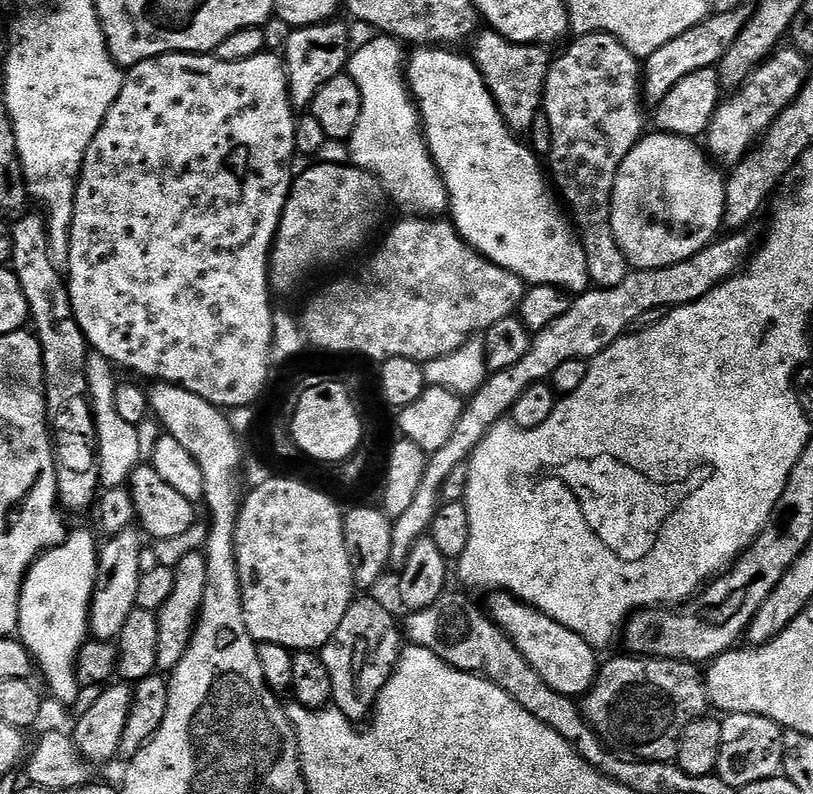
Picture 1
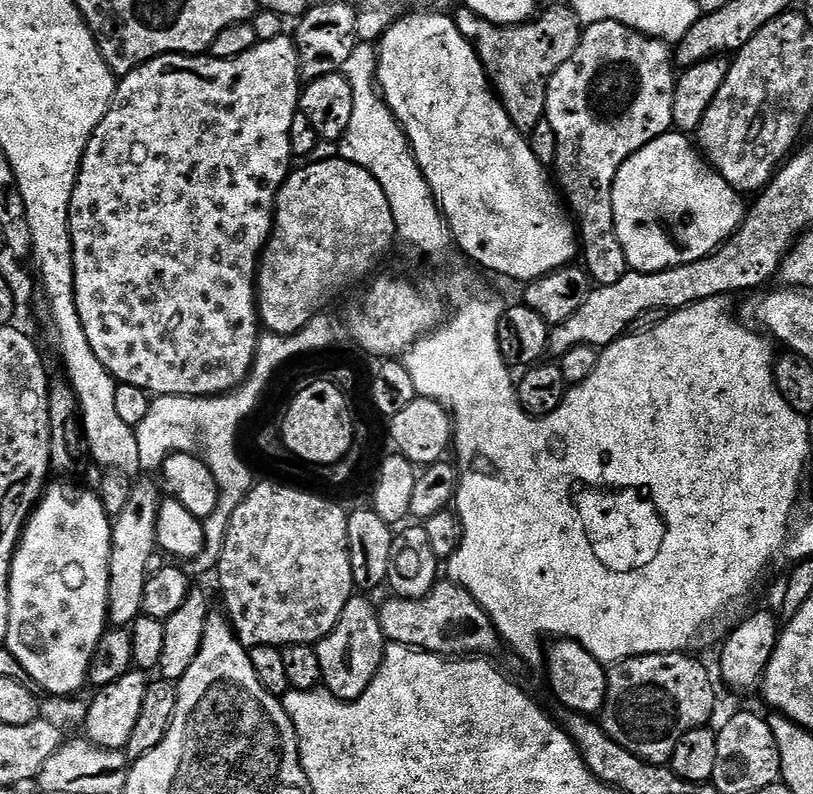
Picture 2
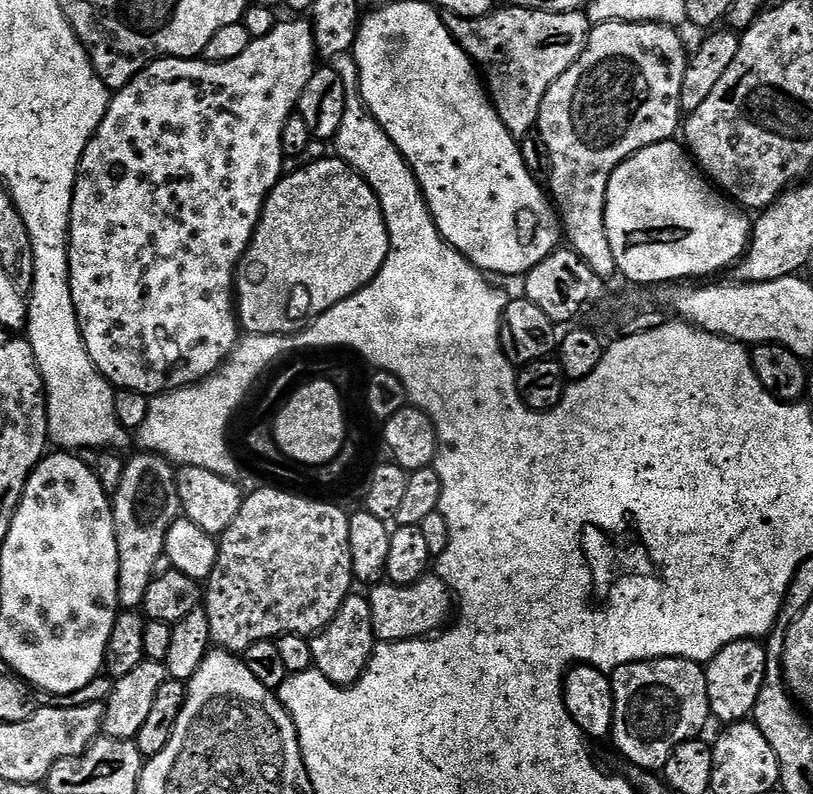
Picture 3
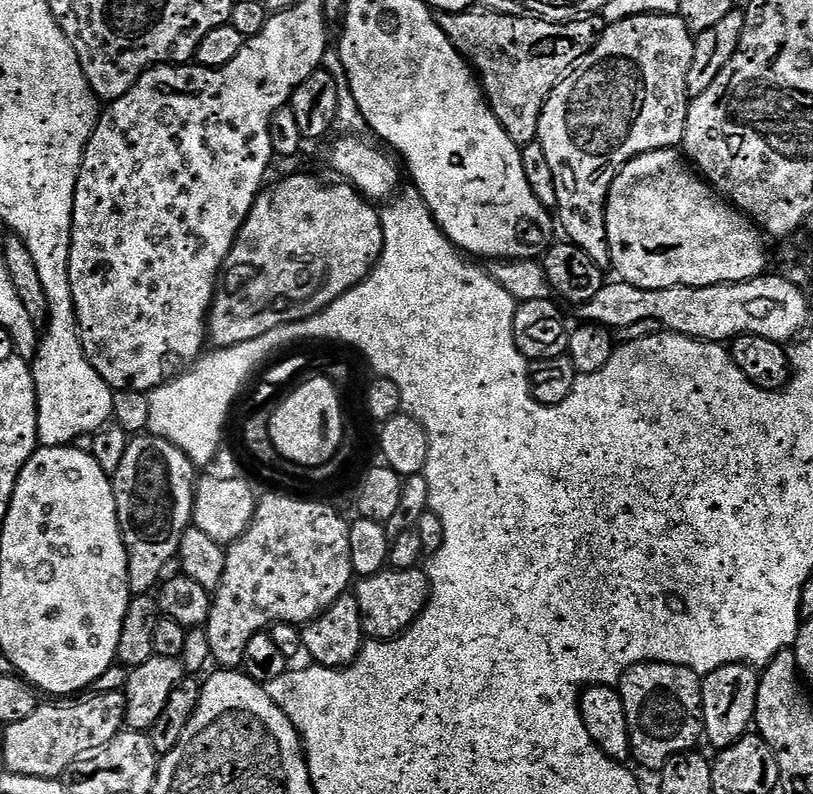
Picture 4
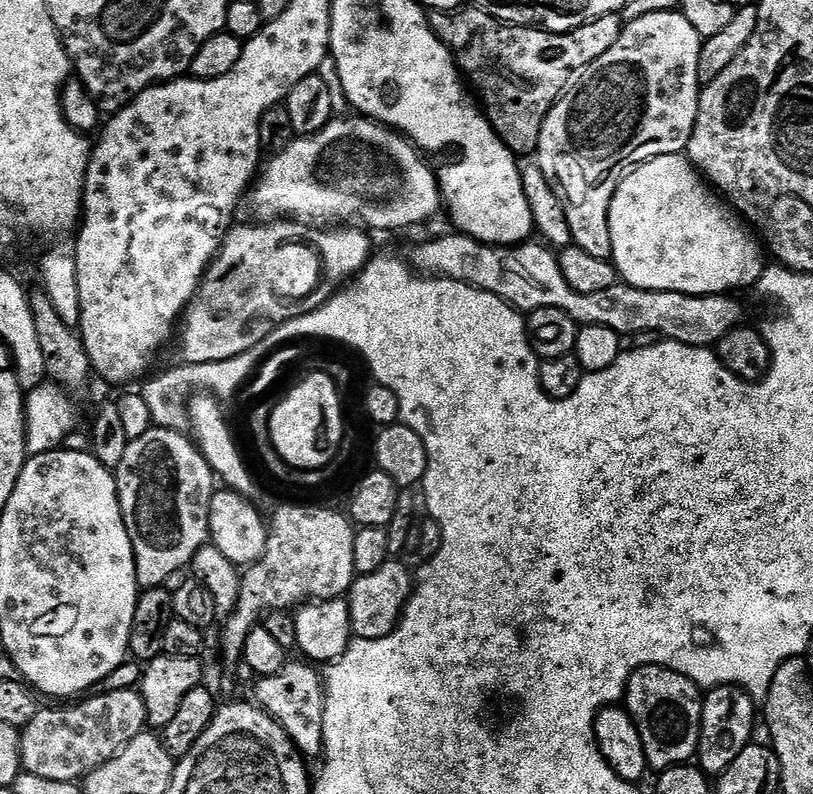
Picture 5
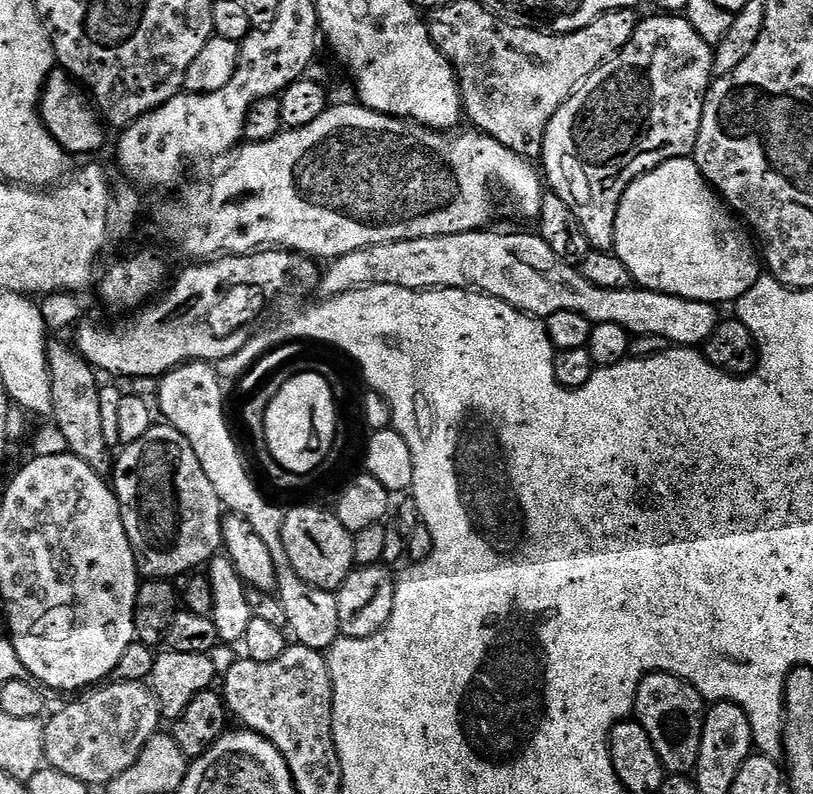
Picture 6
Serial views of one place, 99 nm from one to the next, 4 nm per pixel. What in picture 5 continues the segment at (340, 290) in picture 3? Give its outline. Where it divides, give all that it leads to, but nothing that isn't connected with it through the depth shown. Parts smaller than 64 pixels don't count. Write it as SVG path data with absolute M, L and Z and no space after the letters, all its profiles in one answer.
M279 218L273 219L271 222L252 222L254 224L244 224L241 226L233 227L232 231L228 233L228 236L224 239L224 244L220 247L220 253L216 255L212 259L212 265L206 270L206 274L202 278L202 282L198 286L198 290L194 294L194 298L191 302L188 303L188 309L184 311L182 317L182 323L178 328L178 336L180 332L180 360L185 364L205 364L206 362L222 362L223 360L229 360L230 358L234 358L238 354L246 354L246 350L250 350L250 346L258 346L258 342L262 342L262 338L266 338L266 334L270 334L276 329L278 326L282 326L287 320L293 320L294 318L298 318L302 314L310 314L314 310L318 310L323 304L327 304L328 300L331 296L336 295L337 292L340 291L341 288L345 287L349 283L350 278L355 277L357 274L363 272L364 265L368 263L369 260L373 259L374 252L372 252L372 240L367 231L363 227L360 226L332 226L327 230L321 230L316 226L309 226L304 222L297 222L291 218Z

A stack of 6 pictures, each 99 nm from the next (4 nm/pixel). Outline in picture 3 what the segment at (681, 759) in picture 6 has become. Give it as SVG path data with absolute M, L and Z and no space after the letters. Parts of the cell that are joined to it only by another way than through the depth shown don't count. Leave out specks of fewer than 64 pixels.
M667 656L661 660L639 660L633 664L618 666L610 673L612 689L614 690L614 726L612 727L610 740L611 743L616 743L617 750L629 760L627 762L629 765L649 770L663 770L670 758L670 754L674 754L674 750L678 745L687 740L695 740L703 733L700 731L707 726L708 720L710 721L710 717L712 716L710 698L706 694L706 674L704 670L705 665L703 663L694 660L684 660L680 656Z

